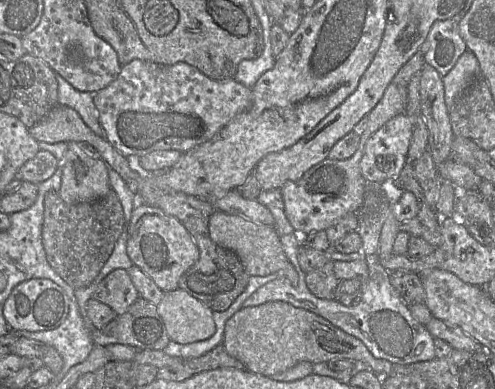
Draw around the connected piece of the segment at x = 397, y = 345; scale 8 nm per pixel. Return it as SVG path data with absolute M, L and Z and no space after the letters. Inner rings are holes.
M378 253L365 255L364 261L368 266L369 278L362 284L360 291L363 292L363 297L357 306L348 307L338 300L317 298L308 289L306 274L300 268L301 273L299 273L296 287L292 286L285 277L270 281L247 298L243 302L242 308L258 306L271 301L287 302L294 307L321 316L347 334L359 339L377 359L400 365L433 360L436 357L434 337L424 325L413 317L409 306L392 286L390 272L381 265ZM376 273L381 275L380 283L375 282Z

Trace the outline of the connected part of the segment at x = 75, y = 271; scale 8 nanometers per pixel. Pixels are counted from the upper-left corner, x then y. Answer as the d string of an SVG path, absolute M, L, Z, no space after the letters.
M110 189L106 195L98 199L75 204L64 202L56 191L48 191L44 198L42 227L42 243L48 263L73 289L89 286L99 275L112 254L115 244L122 234L124 223L123 207L117 193L113 189Z

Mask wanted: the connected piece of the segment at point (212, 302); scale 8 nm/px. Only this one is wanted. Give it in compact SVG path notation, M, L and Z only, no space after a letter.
M191 216L182 222L199 249L199 259L180 278L179 289L202 302L213 312L227 310L246 289L250 275L238 256L219 245L209 235L209 217Z

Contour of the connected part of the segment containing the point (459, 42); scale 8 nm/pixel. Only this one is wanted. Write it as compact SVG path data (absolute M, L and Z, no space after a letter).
M452 18L435 21L421 47L425 63L434 67L442 77L468 49L458 27L458 23Z

